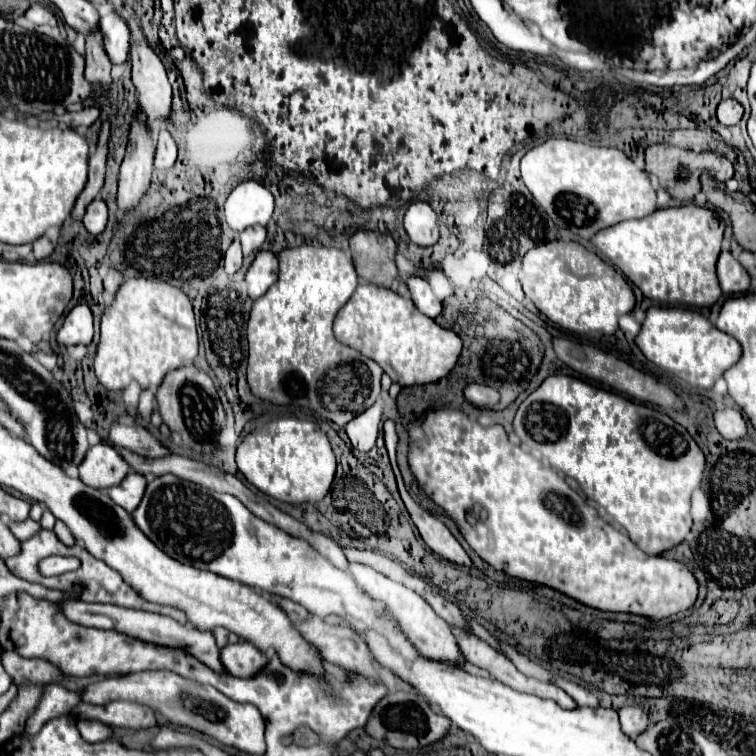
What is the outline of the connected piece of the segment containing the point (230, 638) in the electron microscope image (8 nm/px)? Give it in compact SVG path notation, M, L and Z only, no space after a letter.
M216 628L216 630L214 630L214 638L216 638L216 644L218 644L218 648L226 646L228 642L238 642L238 640L240 640L236 634L228 632L226 628Z

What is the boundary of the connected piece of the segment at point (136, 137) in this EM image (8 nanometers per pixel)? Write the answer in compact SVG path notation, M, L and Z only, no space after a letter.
M138 108L132 116L126 156L120 168L120 182L118 182L118 214L120 216L128 208L140 202L140 198L148 190L152 170L154 170L152 132Z

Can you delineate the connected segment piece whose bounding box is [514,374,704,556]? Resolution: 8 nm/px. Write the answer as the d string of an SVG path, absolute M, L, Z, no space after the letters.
M548 376L518 408L514 432L530 450L538 450L552 468L574 478L588 498L594 498L646 554L660 556L676 548L692 528L690 496L700 486L704 472L704 454L692 436L670 416L646 408L644 404L624 400L622 396L594 388L574 376Z

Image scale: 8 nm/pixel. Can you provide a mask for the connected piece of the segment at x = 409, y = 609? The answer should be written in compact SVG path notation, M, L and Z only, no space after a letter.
M350 564L348 572L354 576L354 580L364 588L366 594L370 594L372 598L378 598L382 602L386 602L388 606L388 612L392 618L396 618L400 622L400 626L404 628L404 632L408 634L408 638L412 640L412 644L416 644L418 652L426 658L432 658L432 660L442 660L442 662L452 662L456 666L462 666L466 662L466 658L462 656L462 650L458 648L458 640L456 636L452 634L452 628L448 626L448 622L444 622L430 606L428 602L418 596L414 590L386 578L384 574L376 572L374 568L370 566L364 566L364 564Z

